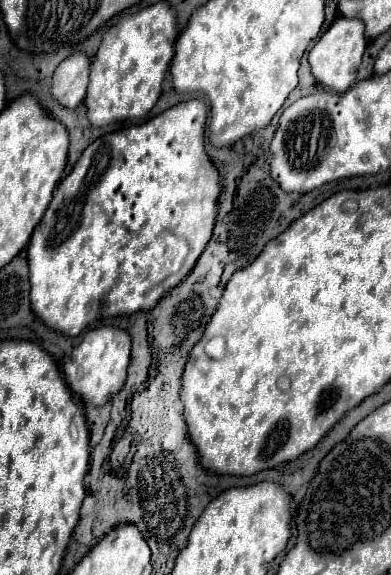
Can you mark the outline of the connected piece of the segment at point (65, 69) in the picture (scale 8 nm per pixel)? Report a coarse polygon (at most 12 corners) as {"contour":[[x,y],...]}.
{"contour":[[81,51],[57,65],[51,95],[73,109],[83,101],[91,59]]}

